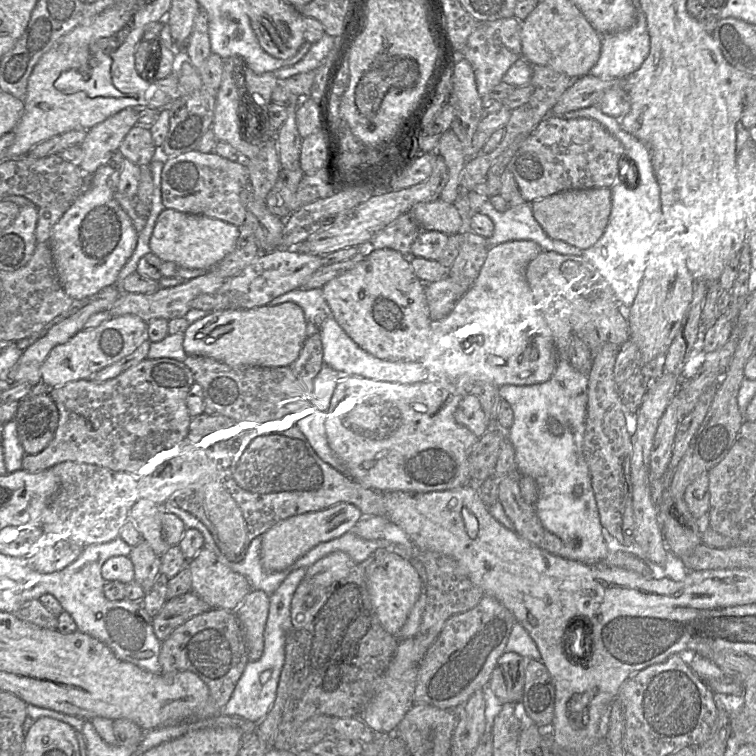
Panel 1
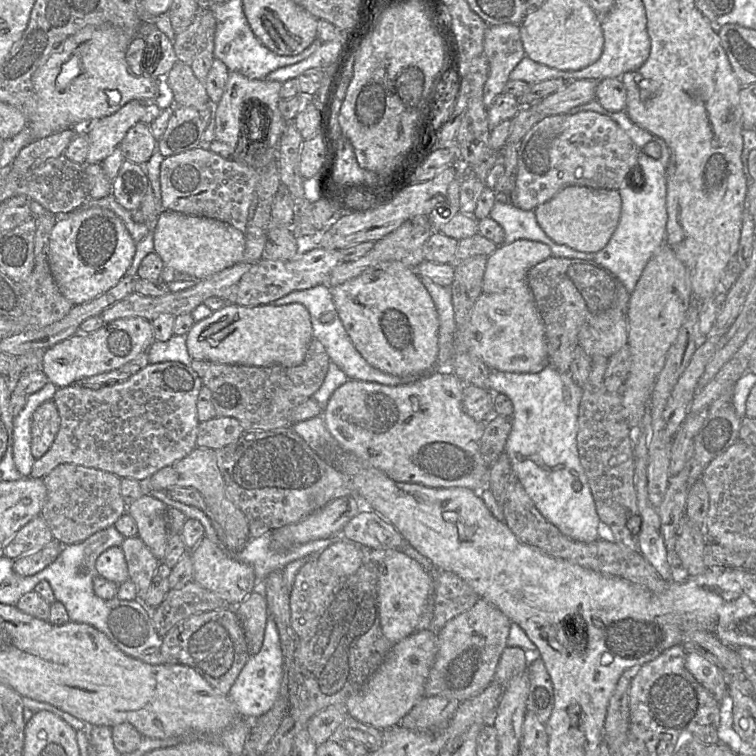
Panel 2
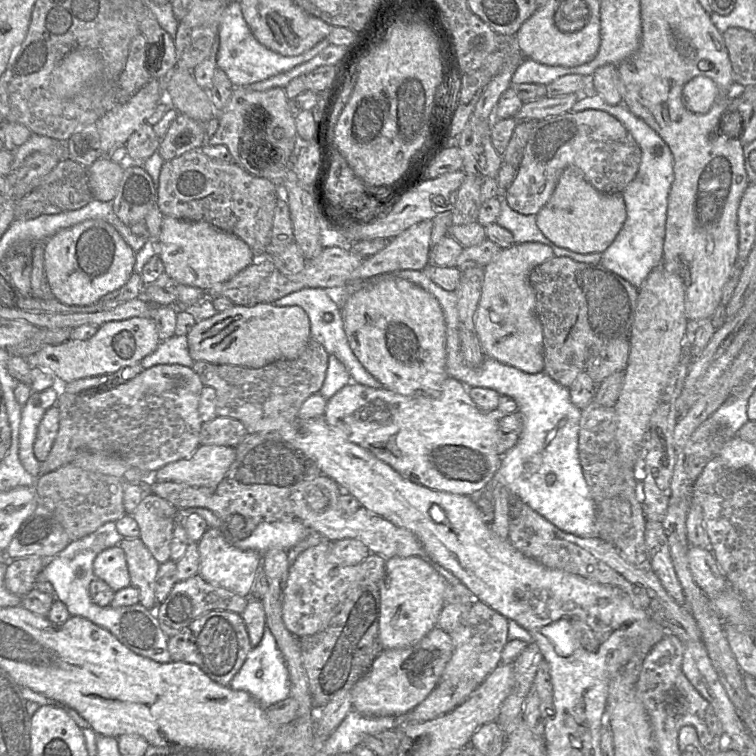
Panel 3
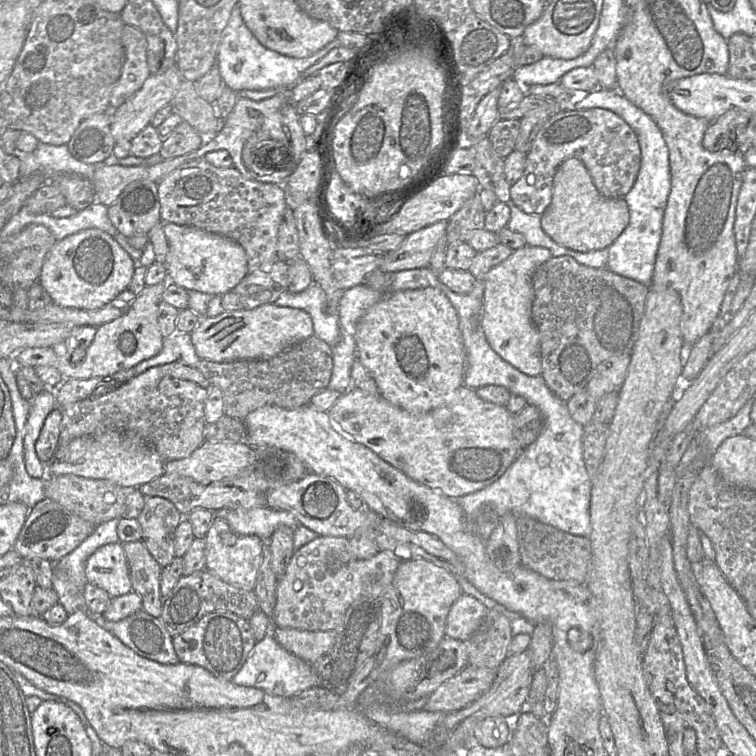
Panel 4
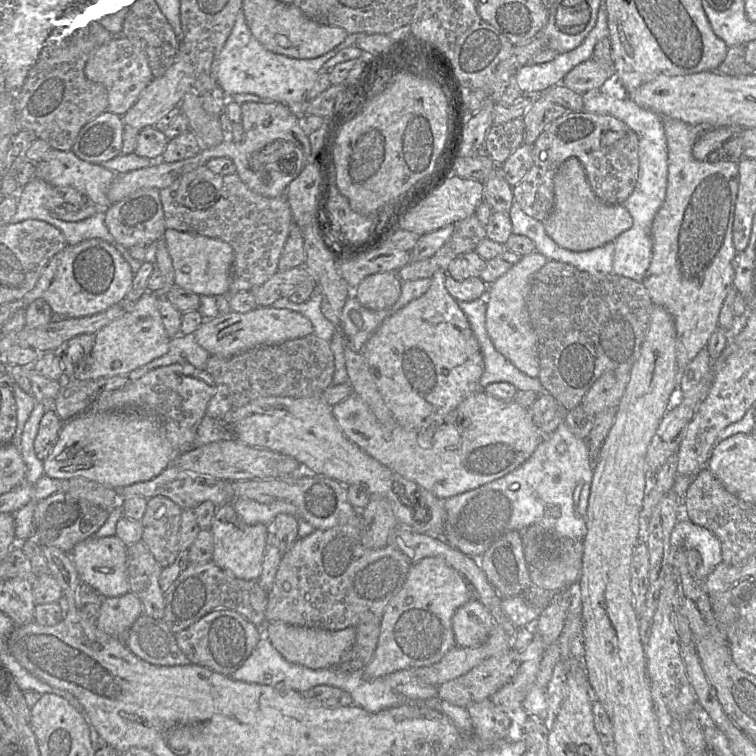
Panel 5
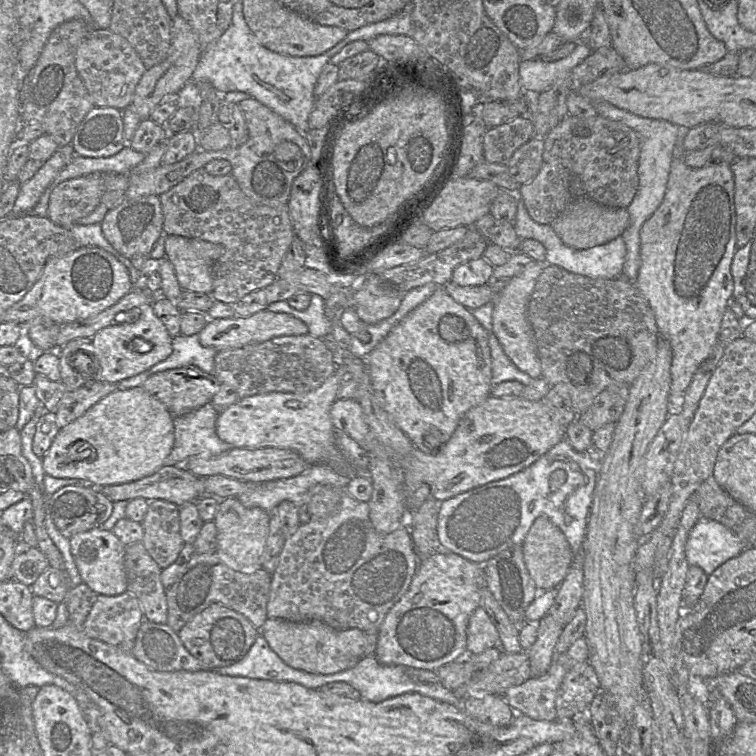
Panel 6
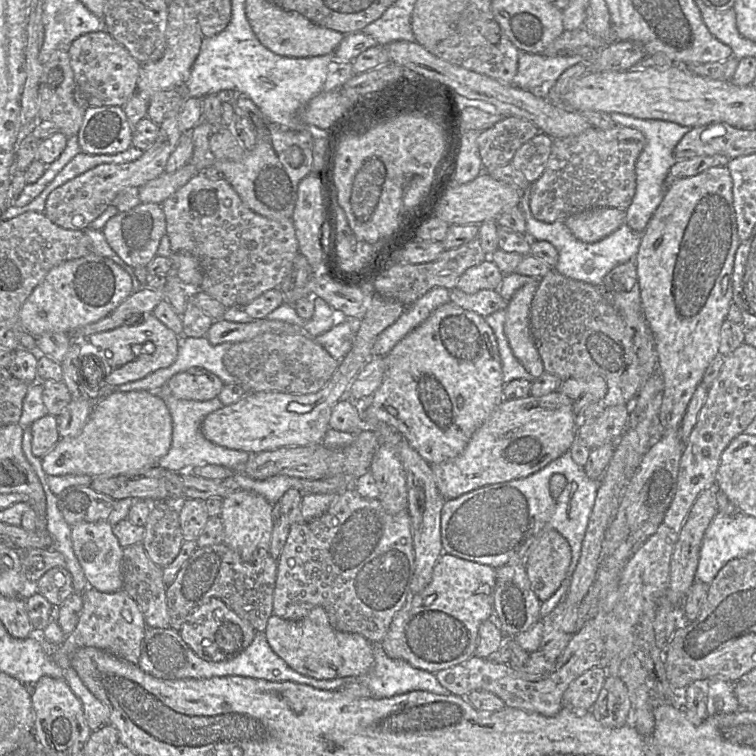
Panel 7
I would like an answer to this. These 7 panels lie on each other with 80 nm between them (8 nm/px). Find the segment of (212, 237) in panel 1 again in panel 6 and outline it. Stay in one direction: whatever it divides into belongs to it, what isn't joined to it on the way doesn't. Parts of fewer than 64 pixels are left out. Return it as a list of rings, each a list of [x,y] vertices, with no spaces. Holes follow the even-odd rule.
[[[167,235],[166,257],[174,266],[183,290],[211,294],[212,267],[223,253],[223,247],[201,239]]]

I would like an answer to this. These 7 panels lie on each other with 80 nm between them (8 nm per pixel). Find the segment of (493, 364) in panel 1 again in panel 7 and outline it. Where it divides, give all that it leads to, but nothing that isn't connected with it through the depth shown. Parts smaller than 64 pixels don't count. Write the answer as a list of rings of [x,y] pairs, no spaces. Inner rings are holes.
[[[533,280],[514,293],[505,309],[504,324],[514,356],[535,379],[545,371],[530,330],[530,306],[537,288],[538,281]]]

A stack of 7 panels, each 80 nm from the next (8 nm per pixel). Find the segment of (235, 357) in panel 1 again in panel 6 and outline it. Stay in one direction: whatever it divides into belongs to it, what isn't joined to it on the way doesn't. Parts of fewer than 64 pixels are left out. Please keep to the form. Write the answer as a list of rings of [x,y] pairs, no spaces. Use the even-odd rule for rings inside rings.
[[[266,309],[248,317],[209,319],[198,335],[203,346],[222,351],[240,348],[252,343],[265,342],[275,337],[308,335],[308,333],[307,325],[300,319],[286,313],[274,313]]]

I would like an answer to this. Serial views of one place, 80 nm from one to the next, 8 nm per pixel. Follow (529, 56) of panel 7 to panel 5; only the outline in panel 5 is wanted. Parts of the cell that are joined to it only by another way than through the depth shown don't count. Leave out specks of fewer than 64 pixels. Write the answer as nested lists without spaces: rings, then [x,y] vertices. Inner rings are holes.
[[[602,1],[594,28],[575,49],[558,54],[552,61],[525,65],[516,72],[516,80],[527,96],[536,97],[548,88],[562,84],[564,77],[577,65],[592,58],[596,43],[609,36],[607,10]]]

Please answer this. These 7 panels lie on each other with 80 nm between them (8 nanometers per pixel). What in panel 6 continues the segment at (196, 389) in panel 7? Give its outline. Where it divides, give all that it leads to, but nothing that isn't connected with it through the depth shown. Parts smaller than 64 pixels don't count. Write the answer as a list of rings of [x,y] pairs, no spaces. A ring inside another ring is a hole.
[[[190,365],[156,373],[142,388],[178,417],[211,403],[220,386],[214,375]]]

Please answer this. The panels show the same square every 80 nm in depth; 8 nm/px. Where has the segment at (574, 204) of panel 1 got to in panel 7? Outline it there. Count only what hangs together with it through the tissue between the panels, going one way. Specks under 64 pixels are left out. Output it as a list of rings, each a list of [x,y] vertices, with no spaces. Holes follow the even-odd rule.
[[[594,208],[567,217],[565,225],[580,241],[594,243],[607,237],[626,222],[626,211]]]

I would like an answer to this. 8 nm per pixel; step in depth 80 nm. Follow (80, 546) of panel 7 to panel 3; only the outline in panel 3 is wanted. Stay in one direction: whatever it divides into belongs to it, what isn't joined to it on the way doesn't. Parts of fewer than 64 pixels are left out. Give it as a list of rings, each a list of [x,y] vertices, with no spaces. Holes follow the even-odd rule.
[[[120,545],[100,552],[94,559],[93,572],[115,592],[131,585],[126,556]]]

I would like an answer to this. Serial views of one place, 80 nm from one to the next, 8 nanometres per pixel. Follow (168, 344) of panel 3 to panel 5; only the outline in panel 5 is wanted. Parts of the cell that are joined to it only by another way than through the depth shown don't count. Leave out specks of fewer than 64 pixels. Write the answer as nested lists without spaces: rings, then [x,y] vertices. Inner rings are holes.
[[[180,333],[169,341],[168,352],[157,359],[131,371],[129,381],[135,381],[148,372],[177,363],[189,363],[200,370],[206,369],[206,364],[211,355],[196,341],[194,333],[181,335]]]

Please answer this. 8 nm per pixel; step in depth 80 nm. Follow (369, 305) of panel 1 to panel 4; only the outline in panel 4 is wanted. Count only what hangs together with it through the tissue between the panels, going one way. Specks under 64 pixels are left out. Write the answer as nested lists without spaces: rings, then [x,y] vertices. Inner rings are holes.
[[[439,289],[396,291],[370,306],[356,324],[356,359],[368,370],[380,396],[420,414],[443,405],[463,385],[466,356],[459,317]]]

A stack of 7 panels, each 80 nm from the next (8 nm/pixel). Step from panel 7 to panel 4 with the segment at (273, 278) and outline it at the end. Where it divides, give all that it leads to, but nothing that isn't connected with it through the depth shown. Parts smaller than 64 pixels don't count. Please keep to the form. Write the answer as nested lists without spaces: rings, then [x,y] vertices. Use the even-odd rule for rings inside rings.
[[[197,158],[165,176],[157,183],[157,191],[162,222],[197,227],[237,242],[246,252],[248,273],[256,270],[268,271],[272,264],[278,261],[277,234],[287,208],[287,196],[283,186],[246,179],[233,166],[217,168],[204,158]]]

